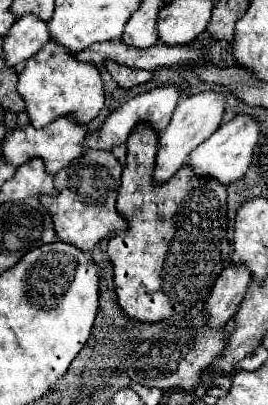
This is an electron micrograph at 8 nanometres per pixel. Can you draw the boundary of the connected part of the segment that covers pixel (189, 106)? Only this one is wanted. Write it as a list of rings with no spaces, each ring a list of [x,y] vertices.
[[[202,92],[190,98],[182,98],[174,110],[174,116],[166,130],[158,136],[158,152],[156,152],[156,166],[154,166],[154,184],[168,182],[188,160],[190,152],[202,144],[206,138],[214,134],[224,118],[224,94],[216,92]]]

